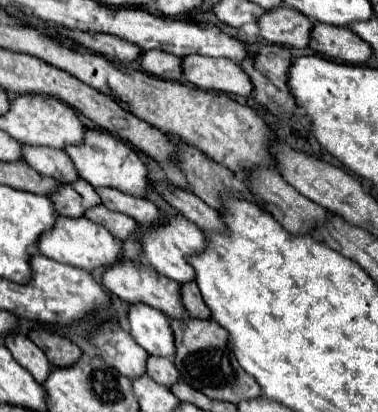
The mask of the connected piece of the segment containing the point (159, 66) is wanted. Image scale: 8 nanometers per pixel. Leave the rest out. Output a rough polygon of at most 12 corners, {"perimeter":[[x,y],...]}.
{"perimeter":[[162,49],[142,55],[150,75],[182,81],[182,59]]}

